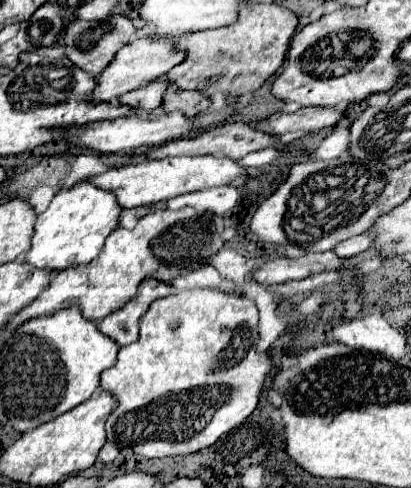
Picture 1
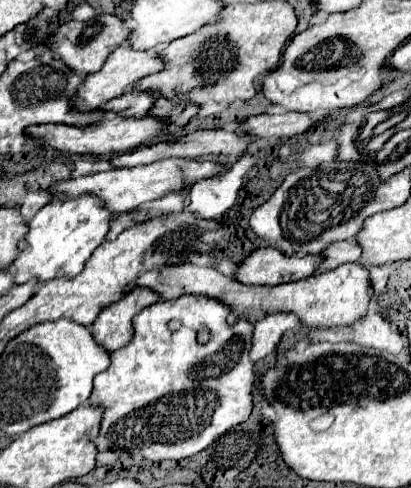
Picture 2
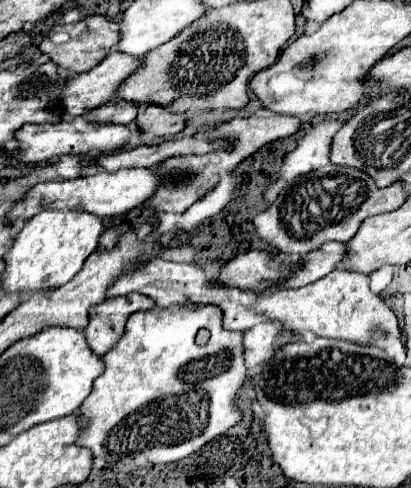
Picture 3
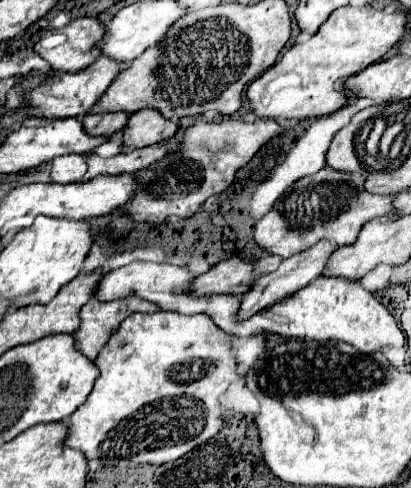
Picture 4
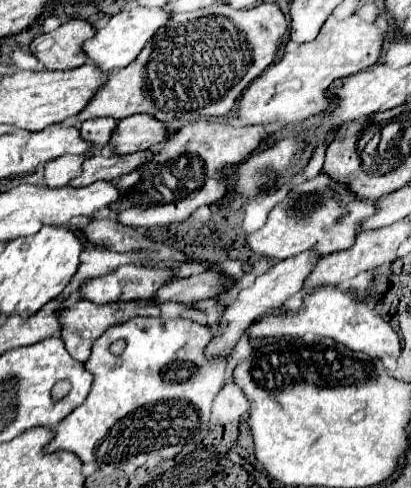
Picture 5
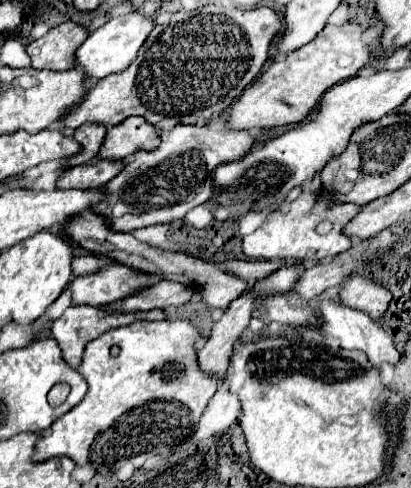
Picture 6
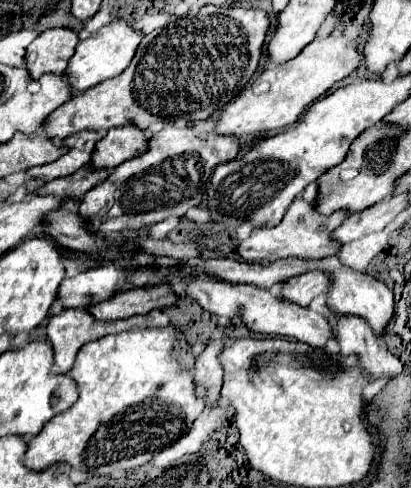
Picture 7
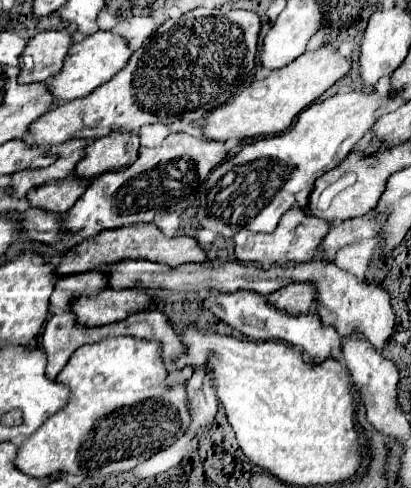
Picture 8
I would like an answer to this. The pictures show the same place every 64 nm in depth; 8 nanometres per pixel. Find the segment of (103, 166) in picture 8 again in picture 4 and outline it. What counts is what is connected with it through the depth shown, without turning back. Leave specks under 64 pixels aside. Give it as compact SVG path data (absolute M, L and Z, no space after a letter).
M144 108L130 116L128 126L124 128L124 144L132 148L142 148L156 142L164 142L170 140L178 132L178 128L178 122L160 116L160 112L152 108Z

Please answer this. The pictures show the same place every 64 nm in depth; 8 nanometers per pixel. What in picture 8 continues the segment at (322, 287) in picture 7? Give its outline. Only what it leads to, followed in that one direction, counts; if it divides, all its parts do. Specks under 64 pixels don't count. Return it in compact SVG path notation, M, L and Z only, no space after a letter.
M292 282L268 296L270 304L290 314L308 312L316 300L316 286L312 282Z

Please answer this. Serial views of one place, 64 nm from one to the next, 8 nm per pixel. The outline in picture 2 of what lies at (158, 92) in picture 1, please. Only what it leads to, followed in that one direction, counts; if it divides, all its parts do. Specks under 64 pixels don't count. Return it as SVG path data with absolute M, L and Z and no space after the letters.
M130 90L120 98L114 98L108 104L104 104L102 110L116 112L120 116L146 116L154 102L156 102L156 92Z

